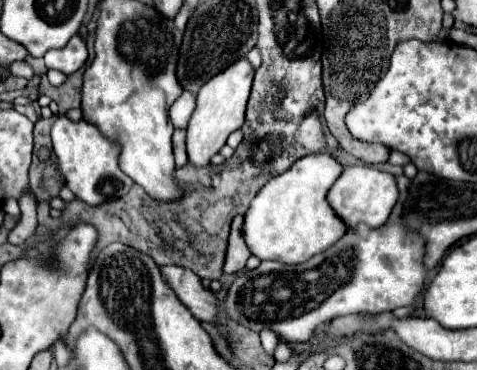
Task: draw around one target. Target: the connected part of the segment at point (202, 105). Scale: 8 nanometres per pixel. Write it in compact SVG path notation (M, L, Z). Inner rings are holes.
M242 57L240 61L236 61L234 65L214 75L210 81L206 81L206 85L202 85L196 97L196 109L186 129L186 151L190 165L206 167L210 159L226 145L228 135L242 127L252 79L254 79L254 69L250 67L248 59Z

